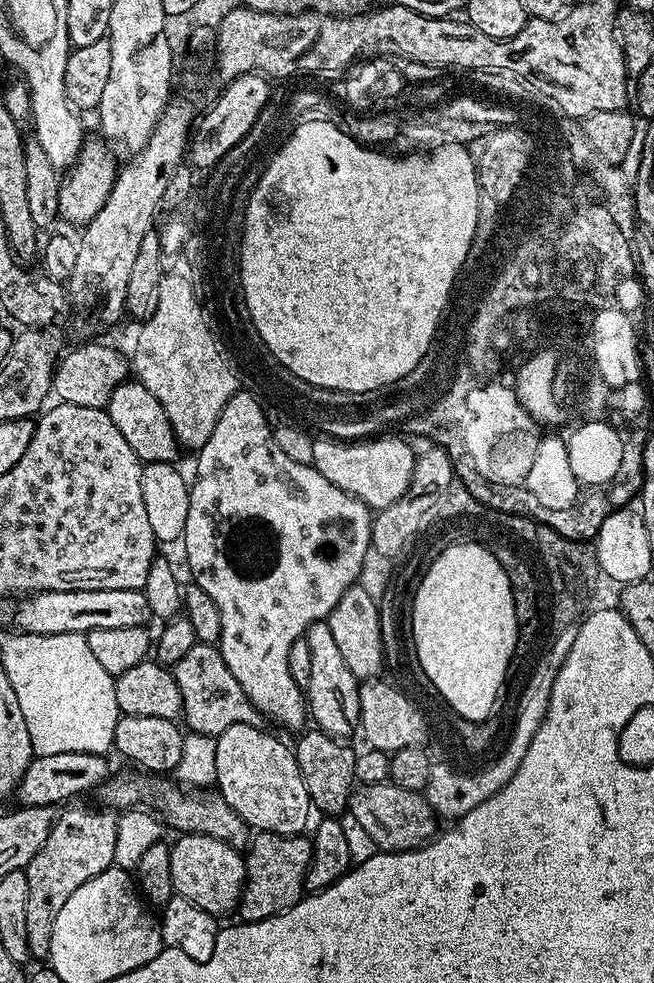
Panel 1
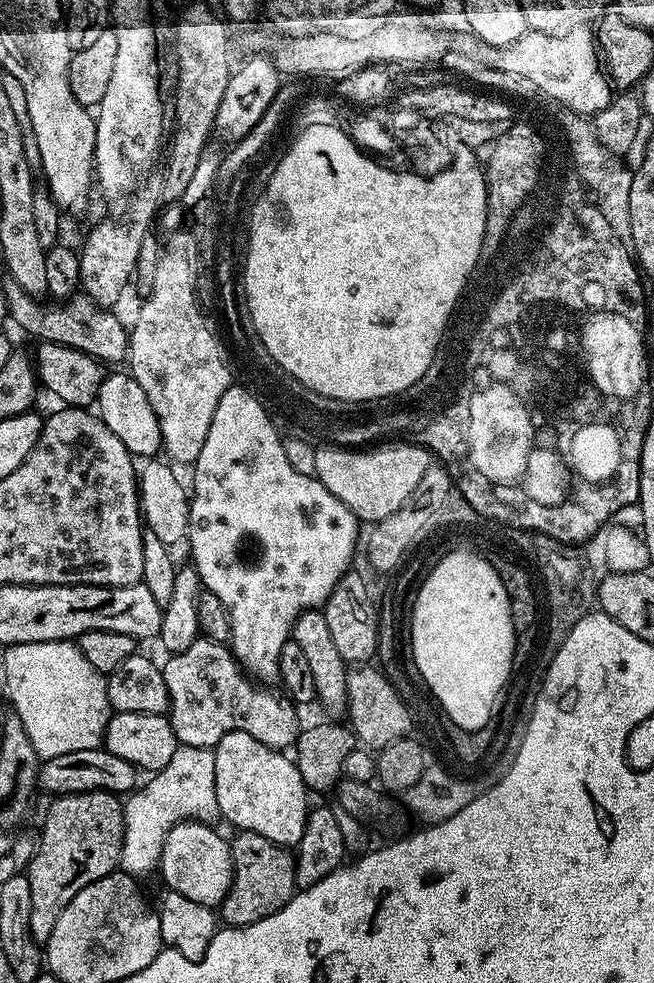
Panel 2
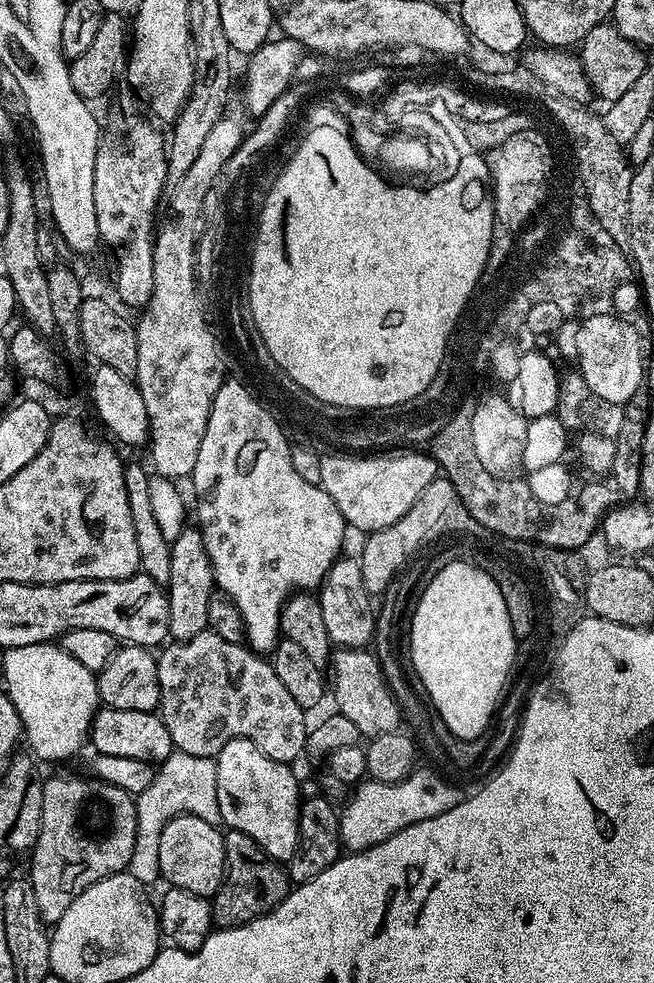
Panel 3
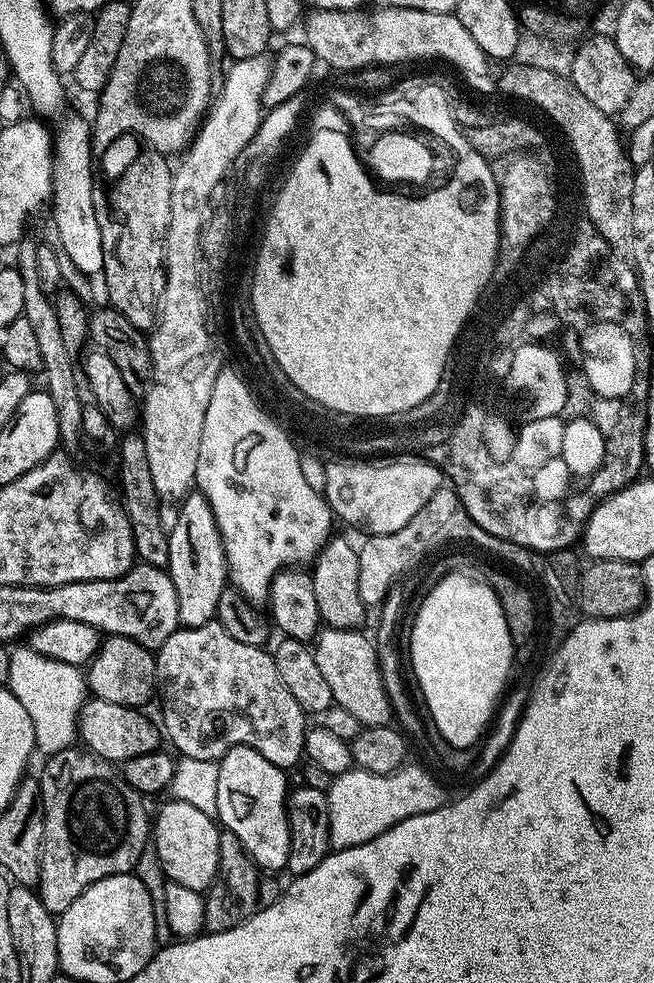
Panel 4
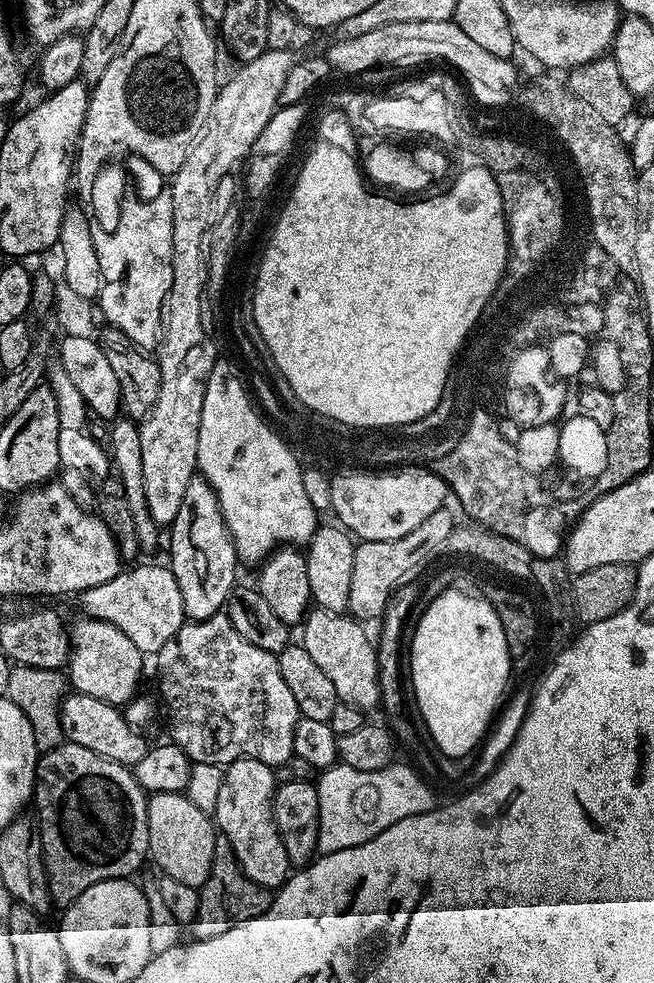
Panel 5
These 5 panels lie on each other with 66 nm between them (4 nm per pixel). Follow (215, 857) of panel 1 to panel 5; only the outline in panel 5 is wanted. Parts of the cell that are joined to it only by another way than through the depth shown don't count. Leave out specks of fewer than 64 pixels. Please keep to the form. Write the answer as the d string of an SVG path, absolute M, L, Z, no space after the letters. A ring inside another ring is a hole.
M153 792L148 796L148 854L163 875L200 889L210 874L217 835L209 813L198 810L184 792Z

